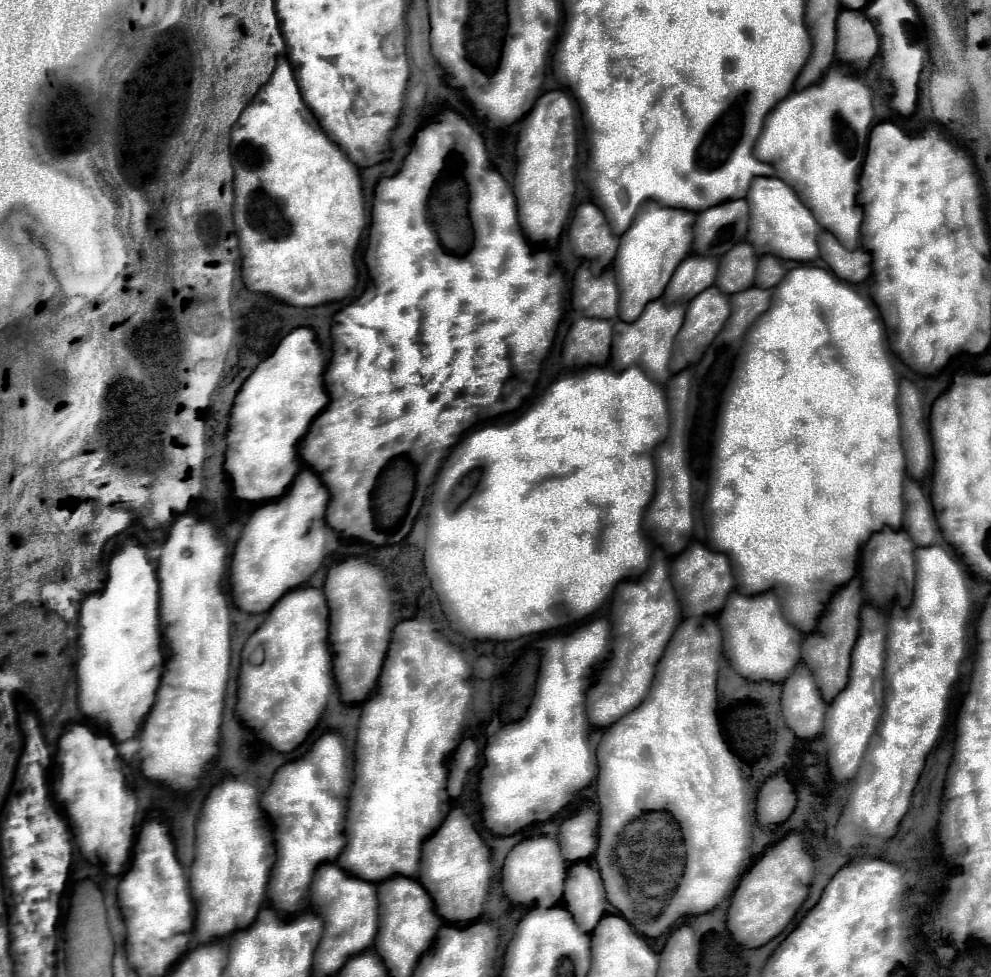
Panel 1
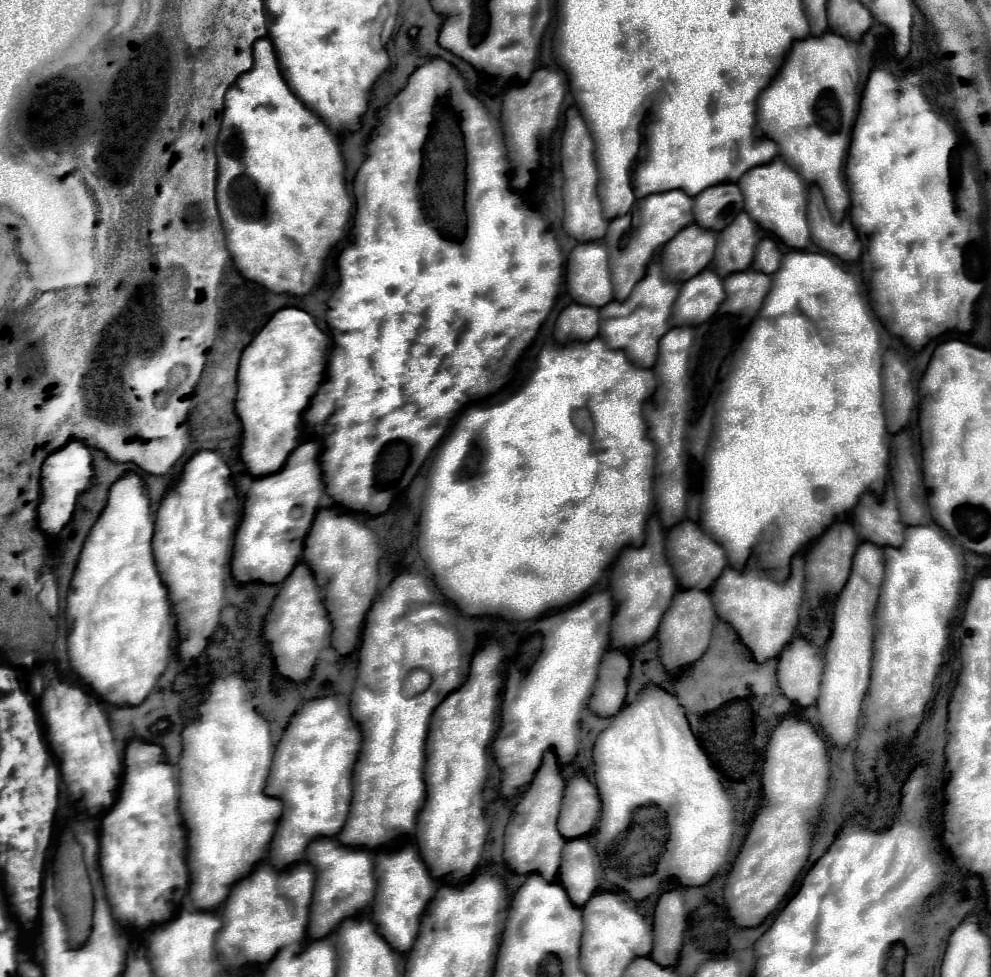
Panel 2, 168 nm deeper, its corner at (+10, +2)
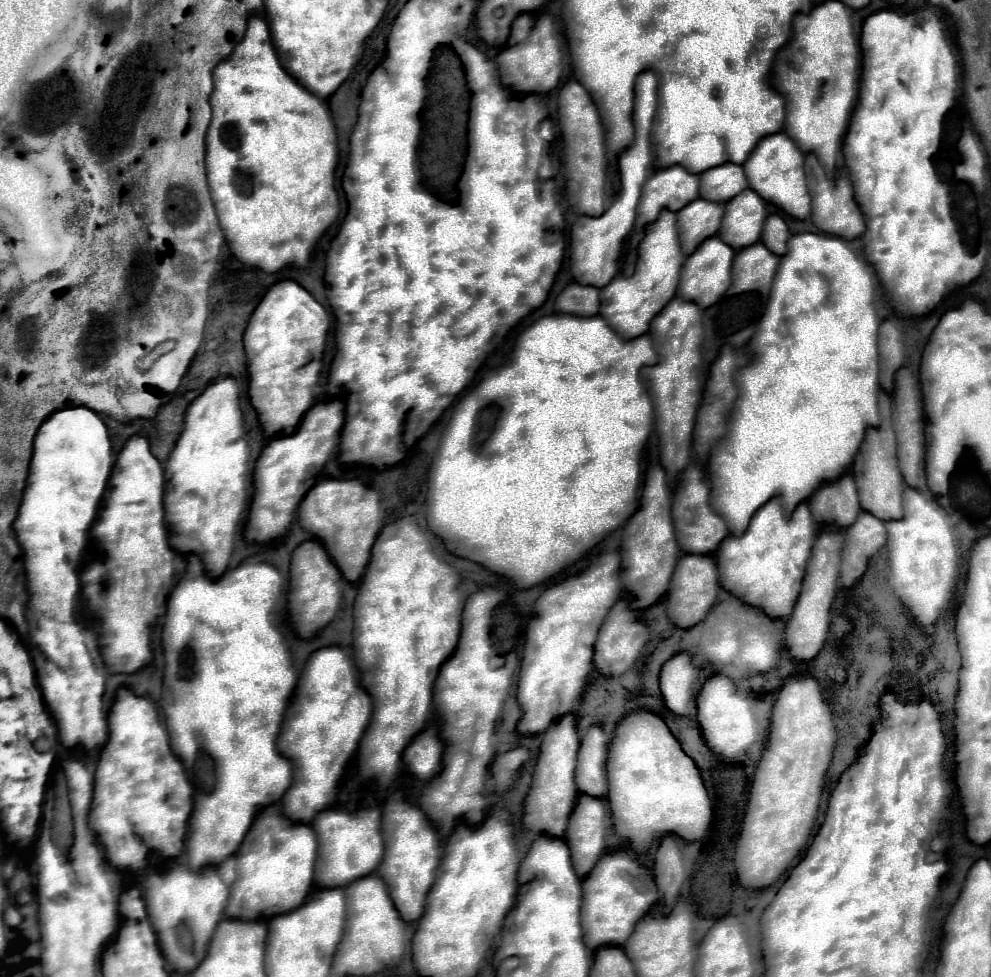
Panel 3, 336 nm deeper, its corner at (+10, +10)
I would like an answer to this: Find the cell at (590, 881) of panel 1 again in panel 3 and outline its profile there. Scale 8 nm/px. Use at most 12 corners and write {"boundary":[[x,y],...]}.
{"boundary":[[580,795],[564,835],[580,879],[604,853],[606,803]]}

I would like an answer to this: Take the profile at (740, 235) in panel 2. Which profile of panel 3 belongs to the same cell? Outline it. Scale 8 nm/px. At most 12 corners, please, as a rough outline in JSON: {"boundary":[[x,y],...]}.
{"boundary":[[744,189],[724,207],[718,237],[732,249],[760,241],[766,203]]}

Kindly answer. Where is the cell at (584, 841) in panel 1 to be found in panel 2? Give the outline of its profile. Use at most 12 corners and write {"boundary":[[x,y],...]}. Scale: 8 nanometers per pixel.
{"boundary":[[578,771],[566,787],[558,831],[588,835],[600,817],[596,785]]}

